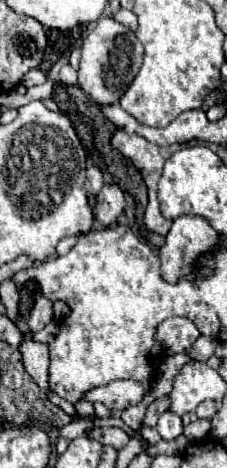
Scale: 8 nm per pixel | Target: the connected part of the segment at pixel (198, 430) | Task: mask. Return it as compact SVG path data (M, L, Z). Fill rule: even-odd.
M196 419L194 423L184 427L184 437L188 441L200 441L208 435L208 431L210 431L210 421L208 419Z

